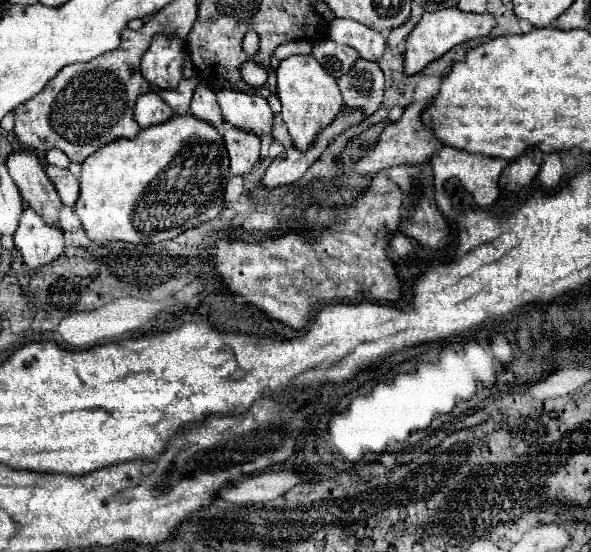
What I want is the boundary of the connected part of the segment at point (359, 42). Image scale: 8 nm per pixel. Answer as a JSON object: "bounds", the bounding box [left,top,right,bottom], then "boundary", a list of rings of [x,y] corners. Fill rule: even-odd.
{"bounds":[329,19,385,61],"boundary":[[[333,19],[329,27],[329,37],[335,43],[353,47],[361,59],[379,61],[385,53],[385,37],[357,21],[349,19]]]}

